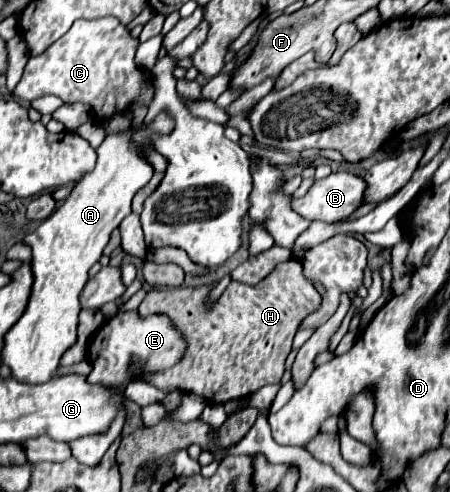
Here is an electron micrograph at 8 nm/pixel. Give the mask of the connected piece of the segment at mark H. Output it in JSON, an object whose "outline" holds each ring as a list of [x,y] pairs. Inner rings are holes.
{"outline":[[[289,259],[279,263],[261,283],[245,285],[245,283],[229,283],[223,291],[221,299],[215,307],[203,307],[203,301],[211,287],[195,287],[195,289],[151,289],[143,303],[139,305],[139,315],[167,315],[173,327],[183,335],[187,343],[187,355],[175,367],[159,373],[141,373],[143,381],[155,385],[163,391],[181,391],[181,393],[195,393],[205,397],[211,403],[223,403],[233,399],[245,399],[251,393],[259,391],[269,383],[277,383],[277,369],[283,369],[283,353],[287,353],[287,343],[293,341],[299,323],[313,311],[319,309],[321,297],[313,289],[313,285],[303,275],[303,265],[297,259]]]}

